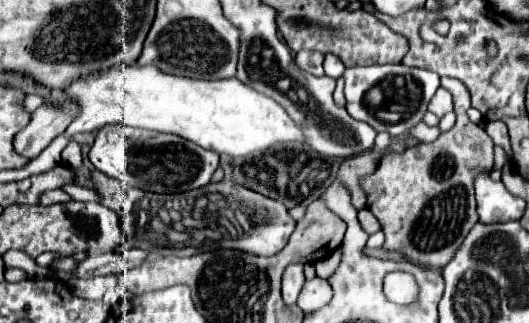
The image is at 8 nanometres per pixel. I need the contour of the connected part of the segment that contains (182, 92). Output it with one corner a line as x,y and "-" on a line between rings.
117,65
105,73
75,81
65,93
67,99
81,105
79,117
65,131
67,137
121,123
159,133
175,133
203,149
217,151
219,155
225,153
229,157
245,157
287,141
305,143
303,131
275,99
257,93
235,77
203,81
167,75
155,65

